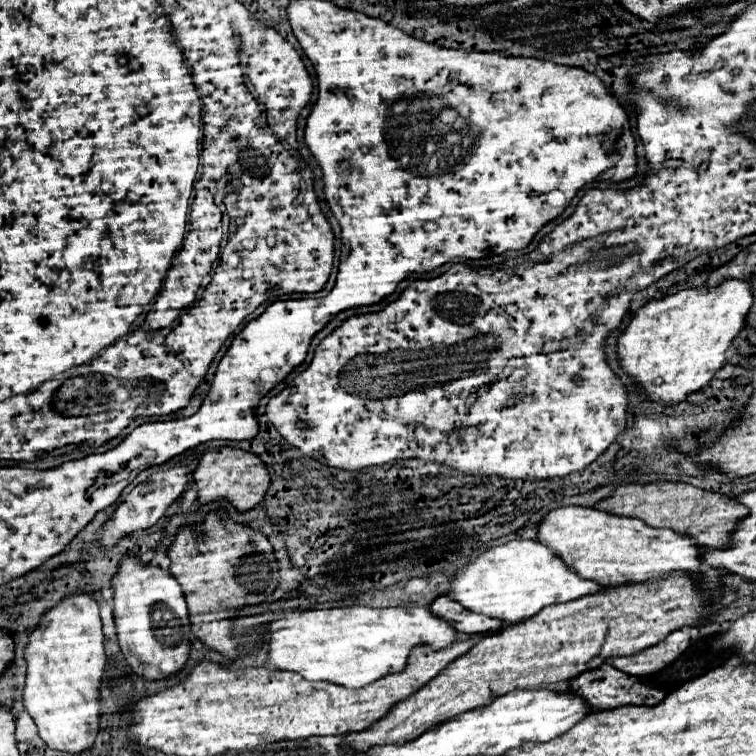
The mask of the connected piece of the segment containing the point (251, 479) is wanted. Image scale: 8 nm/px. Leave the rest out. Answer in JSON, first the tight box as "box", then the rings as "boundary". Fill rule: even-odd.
{"box":[193,447,269,513],"boundary":[[[221,447],[217,451],[207,451],[201,457],[197,469],[193,471],[193,483],[197,485],[199,503],[205,505],[223,499],[229,501],[239,513],[245,513],[263,501],[269,489],[269,473],[257,455],[235,447]]]}

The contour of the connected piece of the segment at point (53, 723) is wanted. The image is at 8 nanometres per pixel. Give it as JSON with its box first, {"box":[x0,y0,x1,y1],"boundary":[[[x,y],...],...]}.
{"box":[25,593,107,755],"boundary":[[[87,593],[65,597],[55,609],[47,611],[41,625],[29,635],[25,649],[27,683],[25,709],[33,717],[39,737],[49,749],[79,755],[95,745],[99,733],[99,689],[107,665],[103,631],[97,601]]]}

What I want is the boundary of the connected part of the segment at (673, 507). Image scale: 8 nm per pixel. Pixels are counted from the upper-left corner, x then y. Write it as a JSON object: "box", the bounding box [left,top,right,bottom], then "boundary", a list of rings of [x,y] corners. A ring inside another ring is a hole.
{"box":[597,483,749,549],"boundary":[[[649,483],[649,485],[621,485],[615,489],[613,497],[601,501],[597,509],[603,509],[607,513],[623,515],[623,517],[637,517],[645,521],[651,527],[669,527],[675,531],[681,531],[685,535],[693,535],[697,543],[721,549],[729,547],[729,537],[737,529],[739,521],[749,515],[749,509],[745,509],[741,503],[737,503],[735,497],[727,497],[721,493],[709,493],[703,489],[697,489],[687,483]]]}

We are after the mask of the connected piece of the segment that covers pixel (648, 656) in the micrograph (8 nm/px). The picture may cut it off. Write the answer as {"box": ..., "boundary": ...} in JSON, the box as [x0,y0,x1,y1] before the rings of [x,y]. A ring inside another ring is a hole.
{"box":[613,631,691,675],"boundary":[[[673,631],[671,635],[667,635],[665,639],[661,639],[661,643],[629,655],[629,657],[615,657],[613,659],[613,667],[617,667],[619,671],[625,671],[627,675],[653,675],[661,669],[665,669],[669,663],[673,663],[691,643],[691,635],[683,633],[683,631]]]}

